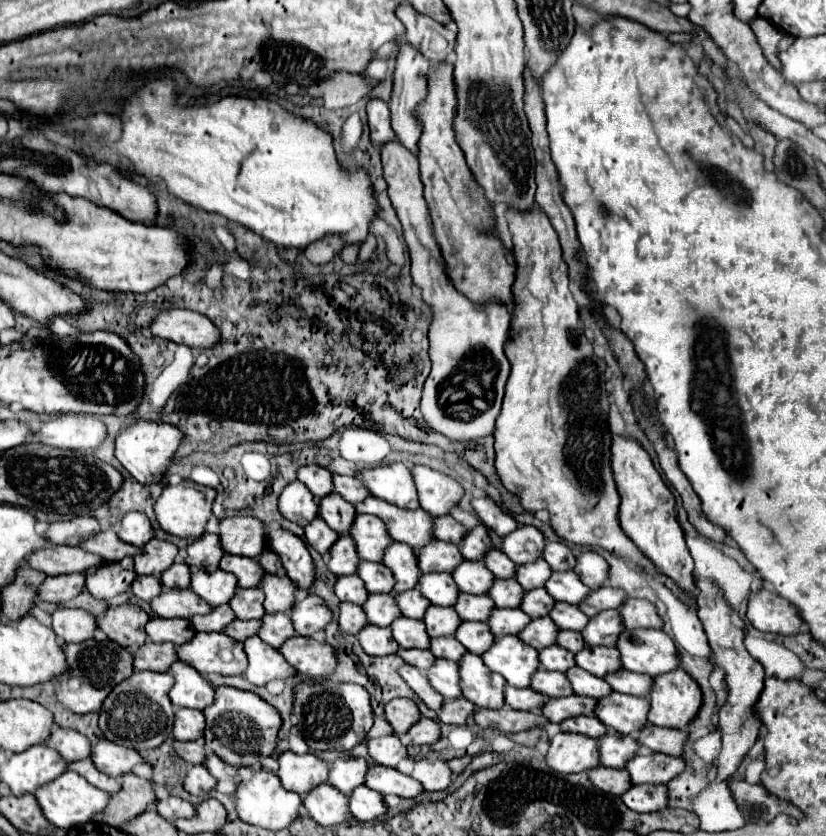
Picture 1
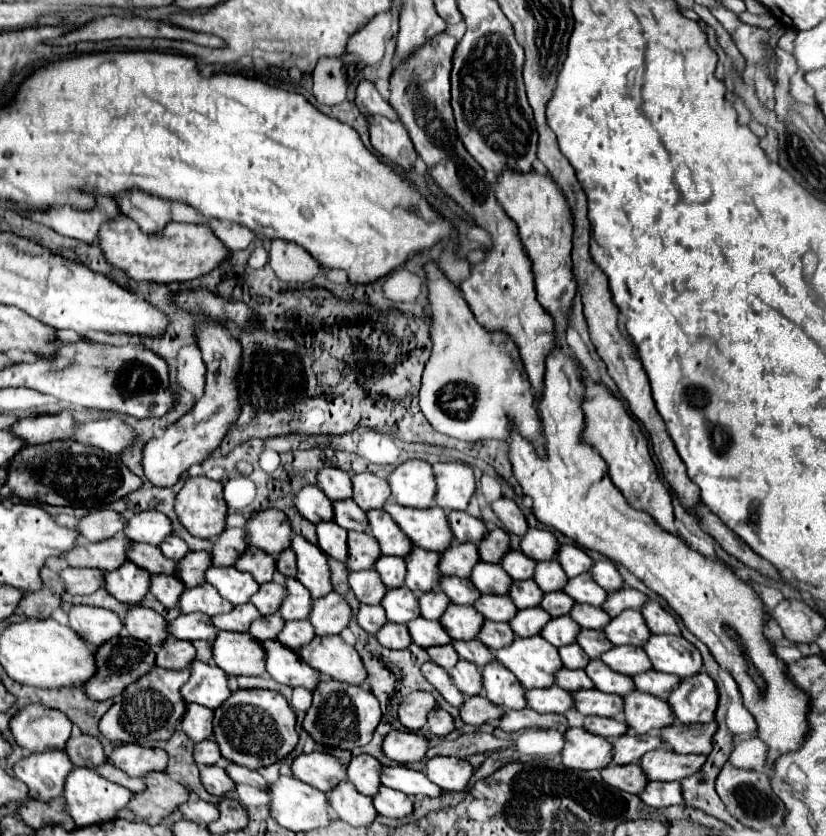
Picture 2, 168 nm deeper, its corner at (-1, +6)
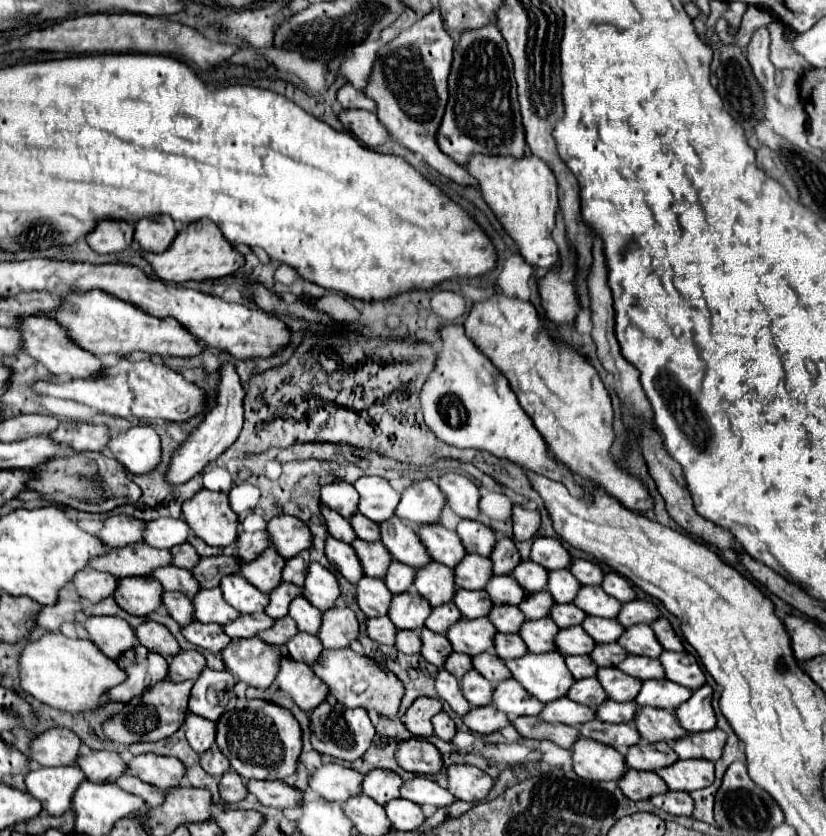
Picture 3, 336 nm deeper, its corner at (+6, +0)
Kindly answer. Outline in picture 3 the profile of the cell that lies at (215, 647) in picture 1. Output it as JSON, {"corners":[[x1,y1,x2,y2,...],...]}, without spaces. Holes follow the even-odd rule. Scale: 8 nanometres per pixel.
{"corners":[[260,638,232,640,222,652,226,670,254,688,268,688,274,682,284,656,288,656,284,646,264,644]]}

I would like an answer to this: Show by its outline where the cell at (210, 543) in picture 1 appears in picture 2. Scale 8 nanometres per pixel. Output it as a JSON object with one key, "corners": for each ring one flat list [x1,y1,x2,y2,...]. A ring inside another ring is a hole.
{"corners":[[225,528,217,542,213,542,211,562,213,566,233,566,235,558,243,554,247,542,243,542,243,528]]}

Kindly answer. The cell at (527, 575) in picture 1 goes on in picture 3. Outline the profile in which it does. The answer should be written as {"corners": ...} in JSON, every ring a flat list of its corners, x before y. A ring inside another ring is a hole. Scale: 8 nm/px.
{"corners":[[552,570,550,578,548,578,548,592,554,596,554,600,558,604,570,604,578,590,580,590,580,582,572,576,570,570]]}

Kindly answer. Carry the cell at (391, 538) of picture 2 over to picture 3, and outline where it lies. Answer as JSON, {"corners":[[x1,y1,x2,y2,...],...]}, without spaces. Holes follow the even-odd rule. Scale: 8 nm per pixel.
{"corners":[[394,516,380,524,382,544,390,550,392,558,404,562,412,568,422,568,432,562,432,556,424,548,422,540,416,536,414,526,404,522,402,518]]}

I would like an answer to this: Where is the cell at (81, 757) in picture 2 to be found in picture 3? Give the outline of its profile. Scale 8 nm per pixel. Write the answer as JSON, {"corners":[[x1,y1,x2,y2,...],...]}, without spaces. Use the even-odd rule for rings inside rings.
{"corners":[[90,750,86,754,80,754,76,766,86,774,88,780,96,784,116,782,122,774,128,772,128,764,120,758,120,754,106,752,106,750,102,752]]}

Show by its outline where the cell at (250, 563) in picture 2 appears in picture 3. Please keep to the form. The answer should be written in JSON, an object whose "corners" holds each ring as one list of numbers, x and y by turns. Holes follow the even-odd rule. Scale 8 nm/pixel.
{"corners":[[268,548,254,562,242,564,242,576,250,580,256,588,270,594,274,588,282,584,282,568,286,560,276,552,276,548]]}

